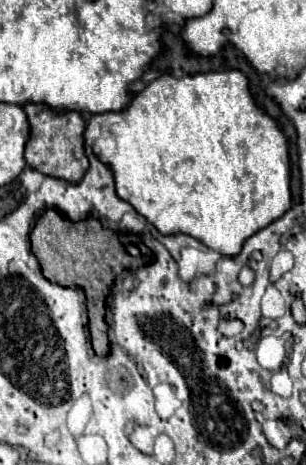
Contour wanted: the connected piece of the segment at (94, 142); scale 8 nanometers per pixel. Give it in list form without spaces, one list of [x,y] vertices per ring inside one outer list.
[[[217,71],[217,73],[199,73],[193,77],[183,77],[177,79],[173,75],[161,75],[153,83],[149,83],[133,101],[129,104],[129,109],[103,113],[103,115],[93,115],[87,123],[85,129],[85,145],[93,149],[93,153],[107,165],[111,165],[115,173],[115,189],[117,195],[131,203],[149,223],[153,223],[161,233],[171,235],[171,233],[187,233],[205,243],[207,247],[215,249],[221,255],[237,255],[243,247],[243,241],[257,233],[259,229],[267,227],[281,215],[289,211],[289,155],[287,155],[287,139],[277,127],[277,123],[267,117],[253,101],[249,93],[249,83],[247,77],[239,71]]]

